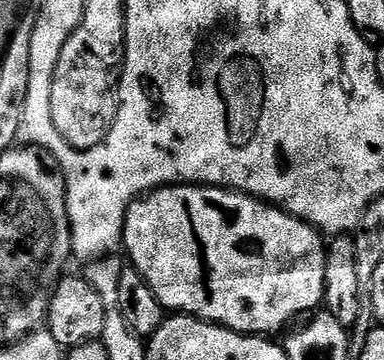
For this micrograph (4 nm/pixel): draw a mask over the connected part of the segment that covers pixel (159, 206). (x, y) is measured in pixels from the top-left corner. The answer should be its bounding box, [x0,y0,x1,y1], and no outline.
[122,184,327,336]

